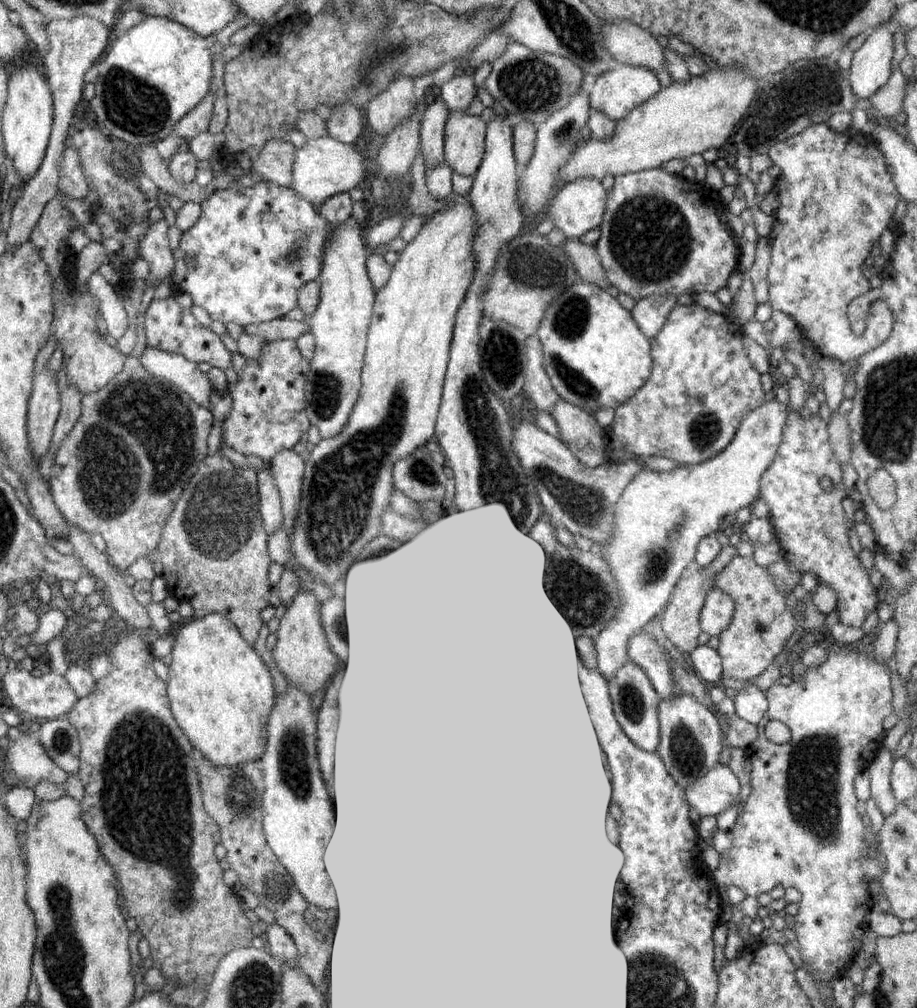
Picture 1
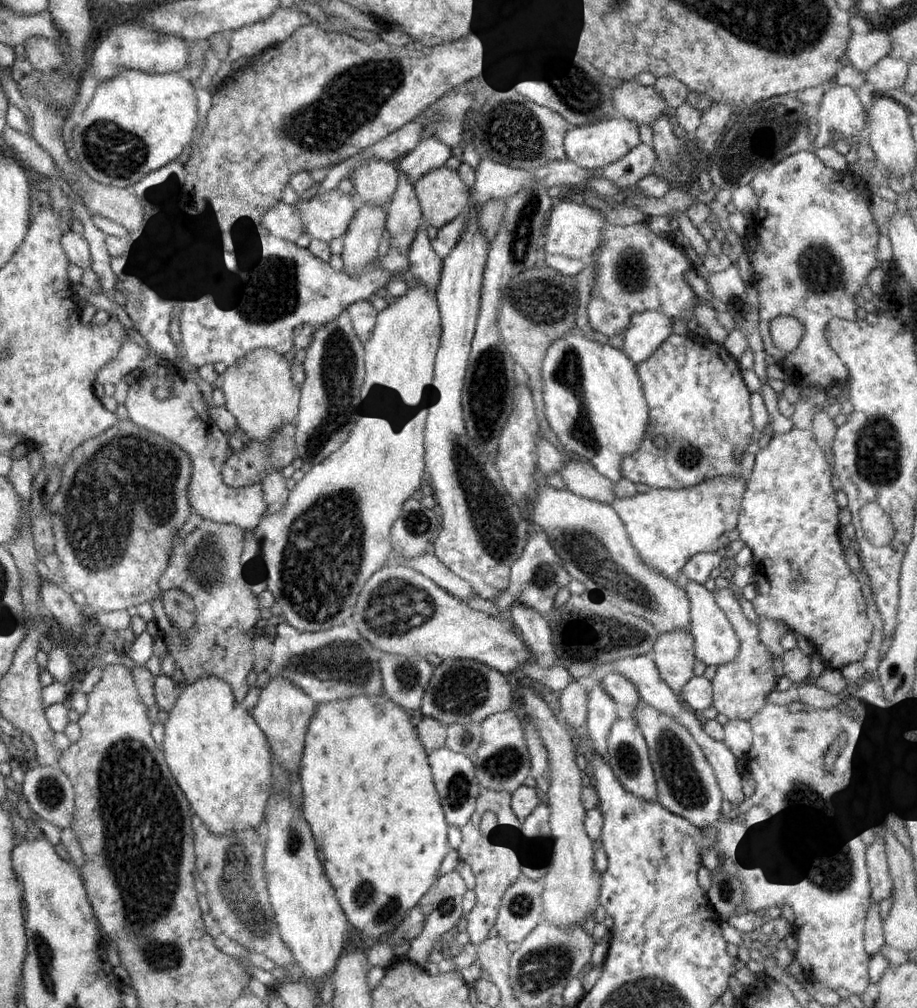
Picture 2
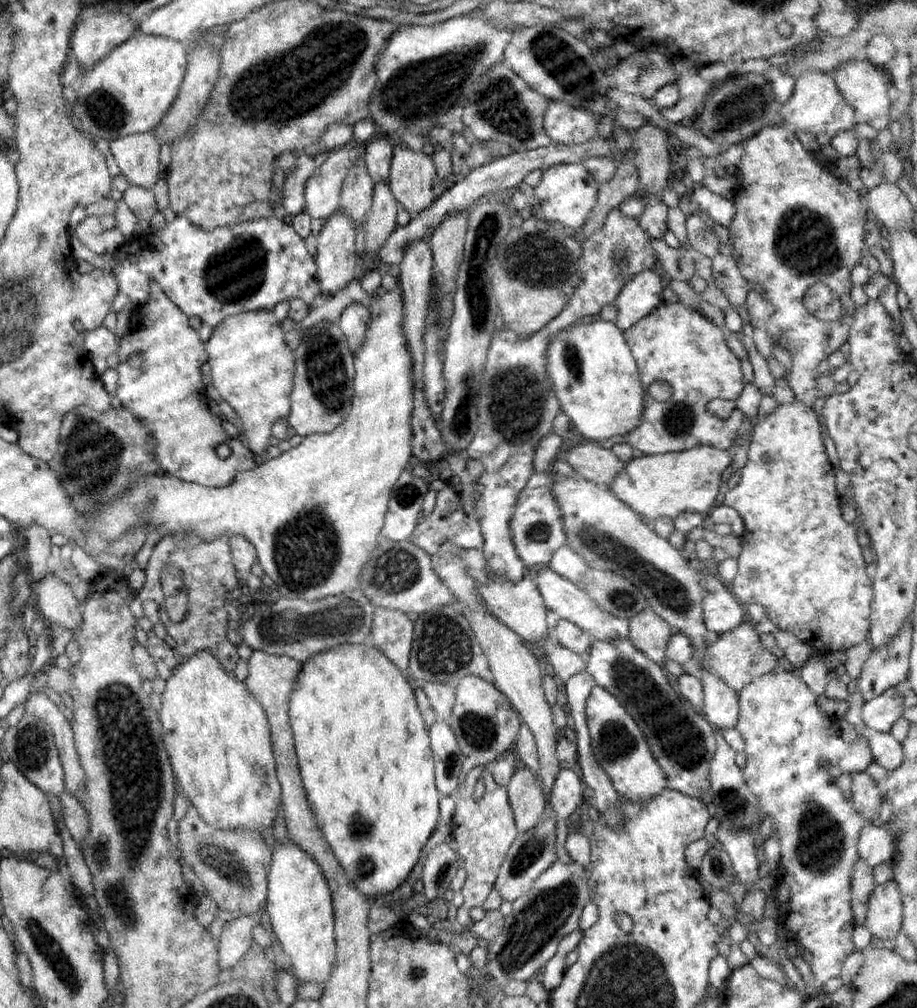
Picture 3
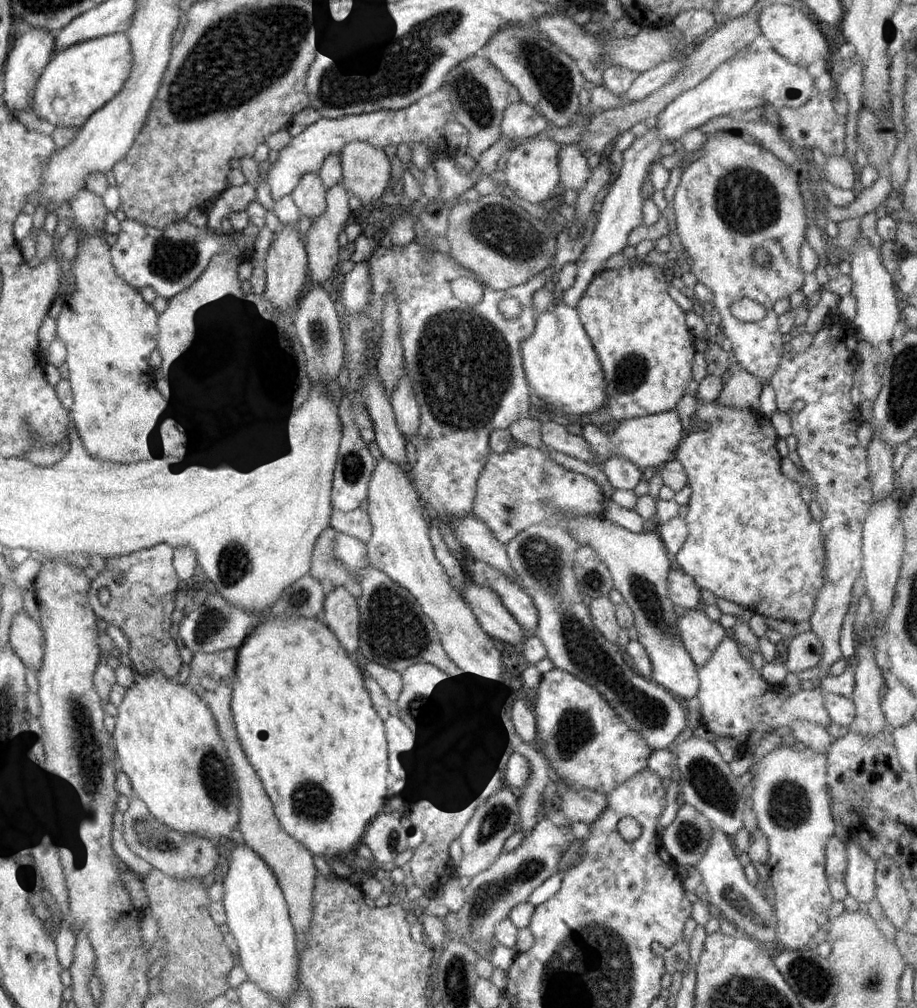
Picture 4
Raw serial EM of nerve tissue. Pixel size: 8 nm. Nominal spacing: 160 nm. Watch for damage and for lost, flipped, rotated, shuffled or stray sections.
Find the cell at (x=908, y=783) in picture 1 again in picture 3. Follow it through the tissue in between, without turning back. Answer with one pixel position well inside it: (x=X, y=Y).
(x=887, y=754)

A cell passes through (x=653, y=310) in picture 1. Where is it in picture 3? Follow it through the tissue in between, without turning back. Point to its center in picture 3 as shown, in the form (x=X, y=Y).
(x=645, y=293)

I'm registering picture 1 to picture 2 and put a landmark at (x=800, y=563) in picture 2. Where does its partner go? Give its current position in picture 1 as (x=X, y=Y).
(x=818, y=534)

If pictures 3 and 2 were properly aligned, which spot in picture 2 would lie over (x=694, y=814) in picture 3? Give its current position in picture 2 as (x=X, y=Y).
(x=711, y=847)

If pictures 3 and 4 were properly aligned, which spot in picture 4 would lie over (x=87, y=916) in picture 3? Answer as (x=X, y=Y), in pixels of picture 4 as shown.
(x=50, y=914)

